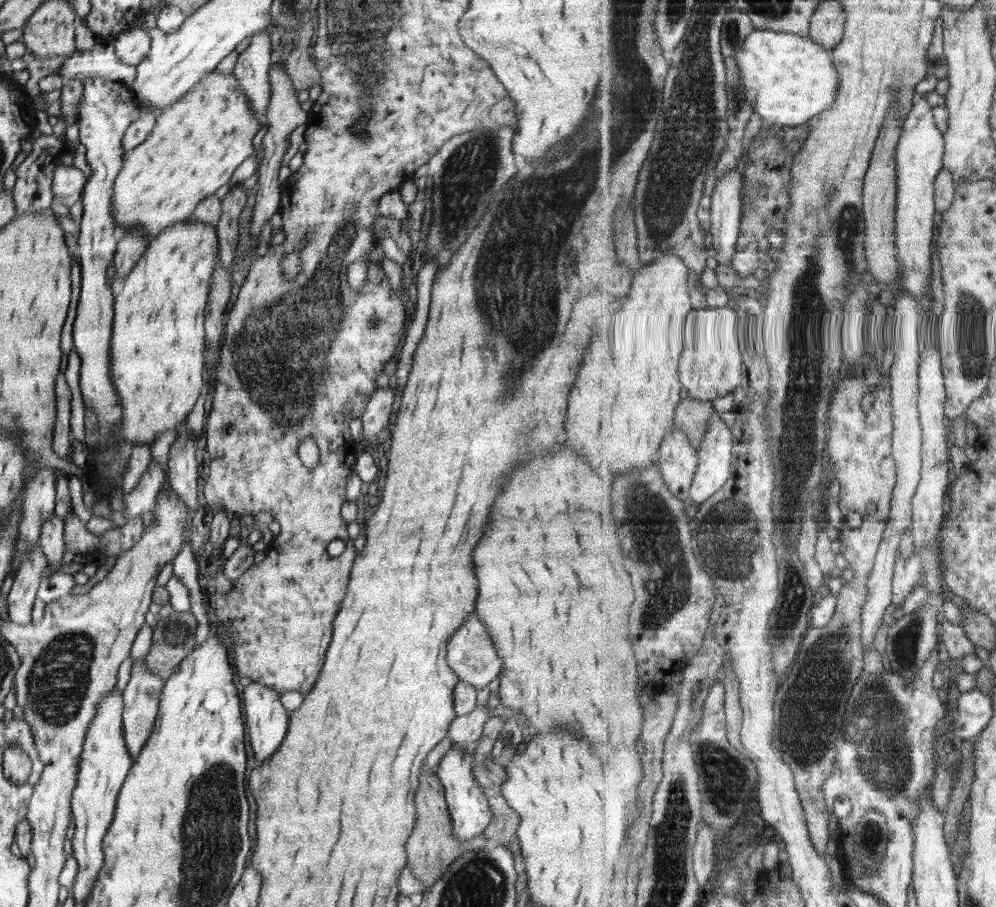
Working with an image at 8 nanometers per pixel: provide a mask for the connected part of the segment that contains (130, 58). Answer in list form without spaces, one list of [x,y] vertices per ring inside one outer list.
[[[129,28],[112,41],[112,53],[125,65],[137,67],[150,50],[150,35],[142,29]]]

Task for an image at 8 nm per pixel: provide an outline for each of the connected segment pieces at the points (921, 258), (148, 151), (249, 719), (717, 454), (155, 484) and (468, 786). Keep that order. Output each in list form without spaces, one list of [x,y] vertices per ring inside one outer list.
[[[918,96],[914,111],[905,122],[897,159],[899,176],[899,199],[897,233],[900,256],[905,266],[905,288],[922,300],[933,290],[934,238],[936,238],[937,180],[945,170],[947,138],[939,127],[934,114],[934,104],[928,98]]]
[[[210,71],[181,97],[182,100],[176,100],[170,104],[170,108],[156,116],[148,138],[126,153],[122,170],[114,181],[115,225],[121,232],[138,227],[146,234],[147,244],[166,227],[191,220],[196,205],[230,181],[236,168],[253,155],[252,138],[262,128],[262,123],[255,117],[246,93],[234,75]]]
[[[253,682],[244,686],[241,694],[241,701],[244,702],[244,714],[246,714],[246,726],[248,736],[251,736],[252,746],[257,764],[262,764],[266,759],[280,748],[287,733],[289,725],[289,711],[280,701],[281,694],[269,686]]]
[[[716,409],[704,446],[700,449],[701,467],[691,490],[692,501],[704,503],[710,500],[734,478],[735,445],[733,428],[723,417],[723,412]]]
[[[153,458],[137,486],[130,493],[124,494],[127,520],[132,520],[140,514],[144,516],[152,512],[156,497],[165,483],[165,478],[167,476],[161,464]]]
[[[458,745],[452,746],[441,756],[437,764],[438,781],[444,787],[447,810],[452,820],[455,839],[467,840],[480,836],[492,822],[489,796],[483,791],[474,774],[474,757]]]

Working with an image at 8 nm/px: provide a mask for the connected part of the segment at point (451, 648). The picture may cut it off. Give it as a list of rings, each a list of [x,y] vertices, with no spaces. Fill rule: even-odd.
[[[473,612],[450,637],[447,642],[447,661],[460,681],[471,684],[479,691],[488,689],[498,680],[503,662],[493,645],[489,630],[479,619],[477,612]]]

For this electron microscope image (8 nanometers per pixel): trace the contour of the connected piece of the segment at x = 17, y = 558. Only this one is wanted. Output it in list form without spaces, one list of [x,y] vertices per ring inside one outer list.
[[[46,467],[39,470],[24,489],[22,516],[16,539],[13,558],[13,570],[9,576],[15,576],[22,557],[39,544],[41,526],[54,515],[56,500],[56,469]]]

